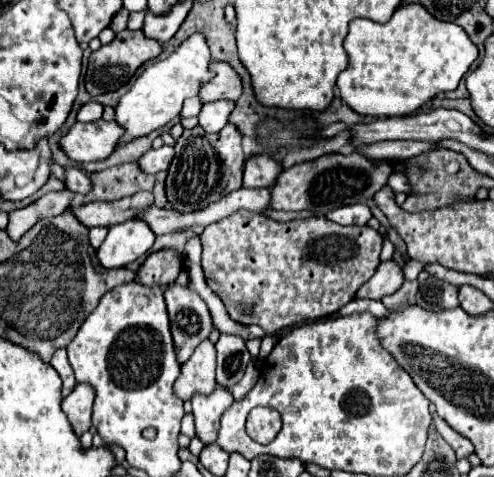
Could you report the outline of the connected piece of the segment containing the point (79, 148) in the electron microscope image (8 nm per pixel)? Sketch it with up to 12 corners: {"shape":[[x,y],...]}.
{"shape":[[75,122],[59,140],[77,162],[107,160],[121,124]]}

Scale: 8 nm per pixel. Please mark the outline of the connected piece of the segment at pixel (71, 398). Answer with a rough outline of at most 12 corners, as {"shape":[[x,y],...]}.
{"shape":[[77,384],[61,402],[75,436],[91,428],[91,386]]}

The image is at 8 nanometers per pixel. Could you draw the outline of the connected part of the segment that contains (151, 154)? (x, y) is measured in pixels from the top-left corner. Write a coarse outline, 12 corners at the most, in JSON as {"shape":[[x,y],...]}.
{"shape":[[173,146],[149,150],[139,158],[147,174],[167,170],[175,156]]}

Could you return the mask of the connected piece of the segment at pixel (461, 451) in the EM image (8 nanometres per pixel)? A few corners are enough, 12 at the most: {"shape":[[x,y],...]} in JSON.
{"shape":[[433,414],[435,430],[459,458],[473,452],[473,444],[459,436],[443,418]]}

